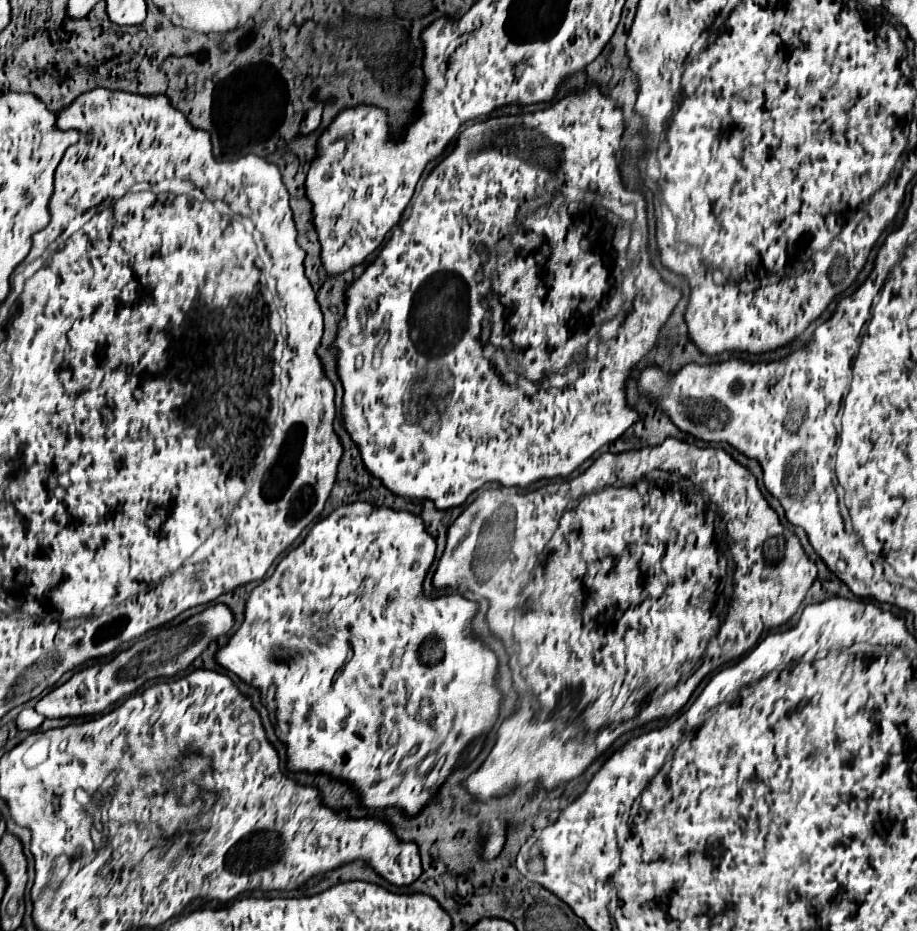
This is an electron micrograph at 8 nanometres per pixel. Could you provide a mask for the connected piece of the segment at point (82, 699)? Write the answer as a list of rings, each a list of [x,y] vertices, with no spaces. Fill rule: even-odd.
[[[215,603],[203,609],[201,613],[185,619],[179,625],[149,633],[149,637],[141,637],[135,645],[117,653],[111,661],[95,663],[77,671],[69,681],[61,683],[59,687],[43,695],[35,705],[35,709],[25,707],[17,717],[17,729],[35,731],[43,723],[43,717],[59,719],[59,717],[79,717],[79,715],[101,713],[121,697],[135,693],[145,681],[155,677],[173,677],[175,673],[185,671],[209,647],[211,641],[227,635],[233,629],[233,625],[235,625],[233,611],[225,603]]]

